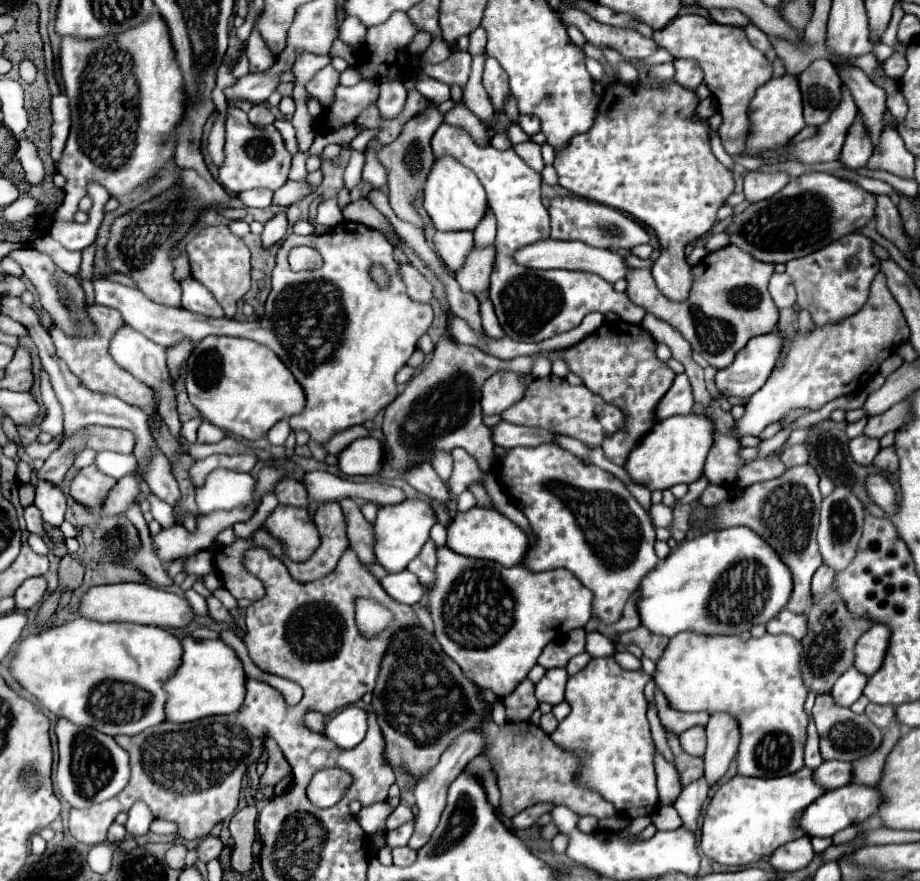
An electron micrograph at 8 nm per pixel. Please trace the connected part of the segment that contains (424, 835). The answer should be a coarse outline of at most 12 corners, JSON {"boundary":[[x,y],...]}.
{"boundary":[[467,731],[417,783],[419,815],[411,849],[429,841],[443,813],[447,787],[483,749]]}

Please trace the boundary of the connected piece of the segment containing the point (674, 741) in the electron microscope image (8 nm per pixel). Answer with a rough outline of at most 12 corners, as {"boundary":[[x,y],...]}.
{"boundary":[[665,729],[681,785],[703,775],[703,759],[687,755],[679,737]]}

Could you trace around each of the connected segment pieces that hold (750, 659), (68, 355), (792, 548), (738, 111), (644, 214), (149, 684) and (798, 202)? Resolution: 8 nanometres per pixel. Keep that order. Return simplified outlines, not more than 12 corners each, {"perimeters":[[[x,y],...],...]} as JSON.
{"perimeters":[[[675,635],[655,683],[741,725],[739,775],[803,767],[789,635]],[[87,307],[91,339],[49,335],[85,387],[153,408],[153,390],[123,371],[109,341],[123,323],[115,309]],[[811,465],[709,507],[715,529],[749,527],[793,575],[787,609],[815,603],[823,563]],[[675,17],[653,39],[701,65],[721,143],[743,153],[747,105],[771,79],[743,29]],[[605,87],[561,187],[655,233],[659,291],[735,187],[697,93]],[[75,619],[25,637],[13,679],[111,737],[165,719],[181,641]],[[831,173],[791,179],[735,215],[729,243],[787,263],[873,221]]]}

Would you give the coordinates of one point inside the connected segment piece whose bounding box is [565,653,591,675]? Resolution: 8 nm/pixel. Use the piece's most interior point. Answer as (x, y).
(579, 661)

